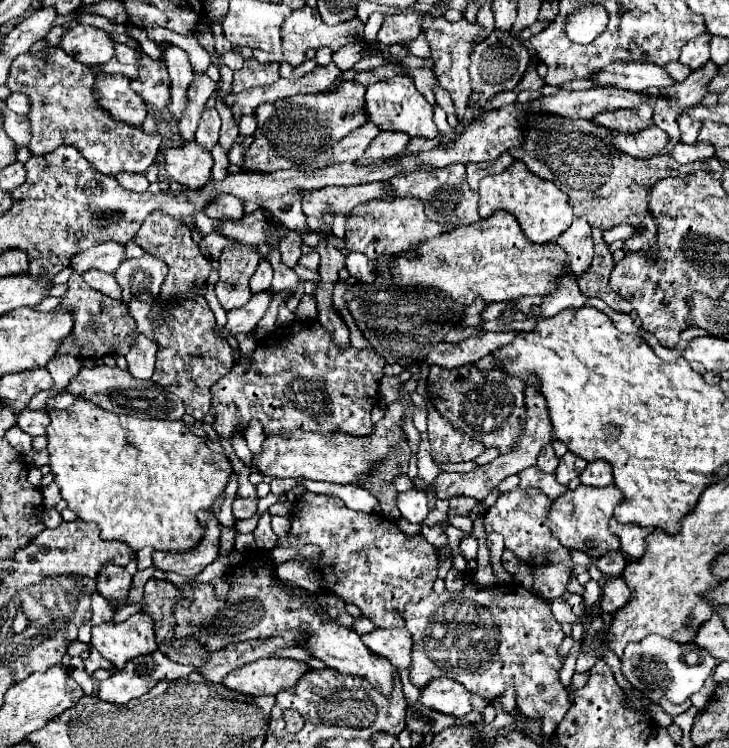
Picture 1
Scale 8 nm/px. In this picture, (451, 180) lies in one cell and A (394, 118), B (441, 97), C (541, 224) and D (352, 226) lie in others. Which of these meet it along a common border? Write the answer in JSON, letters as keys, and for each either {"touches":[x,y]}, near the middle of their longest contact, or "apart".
{"A":"apart","B":"apart","C":{"touches":[477,205]},"D":{"touches":[424,210]}}

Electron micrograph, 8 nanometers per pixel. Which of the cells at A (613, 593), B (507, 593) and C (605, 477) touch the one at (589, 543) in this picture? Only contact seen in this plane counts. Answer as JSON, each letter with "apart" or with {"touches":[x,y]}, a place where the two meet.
{"A":"apart","B":"apart","C":{"touches":[596,487]}}

